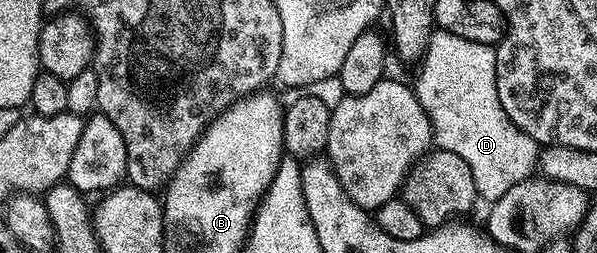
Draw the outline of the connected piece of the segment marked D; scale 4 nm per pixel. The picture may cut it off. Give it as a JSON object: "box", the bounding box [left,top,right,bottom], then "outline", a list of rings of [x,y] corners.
{"box":[413,28,541,202],"outline":[[[439,28],[431,35],[419,69],[419,79],[413,82],[413,89],[431,121],[434,145],[461,156],[461,160],[469,164],[475,193],[480,199],[496,202],[509,188],[536,173],[541,151],[539,143],[509,120],[497,96],[495,46],[474,43]]]}

